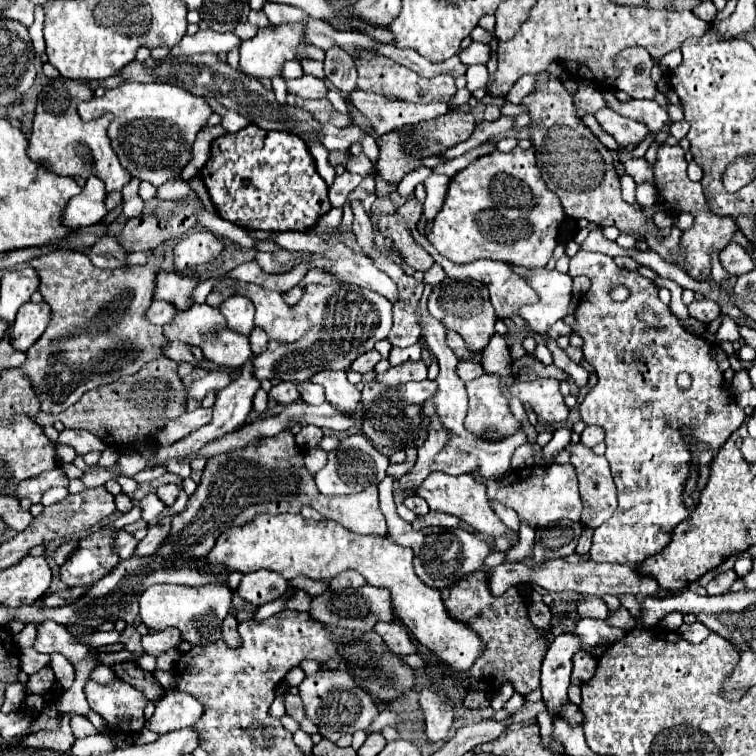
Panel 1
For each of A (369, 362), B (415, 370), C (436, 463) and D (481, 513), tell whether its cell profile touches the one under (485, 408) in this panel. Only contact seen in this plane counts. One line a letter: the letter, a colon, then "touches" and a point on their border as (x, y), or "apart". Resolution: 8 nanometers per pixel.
A: apart
B: apart
C: touches (464, 418)
D: apart

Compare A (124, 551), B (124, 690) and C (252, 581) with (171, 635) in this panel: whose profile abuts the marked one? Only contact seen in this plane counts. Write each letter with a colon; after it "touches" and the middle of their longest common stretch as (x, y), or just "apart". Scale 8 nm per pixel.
A: apart
B: apart
C: apart

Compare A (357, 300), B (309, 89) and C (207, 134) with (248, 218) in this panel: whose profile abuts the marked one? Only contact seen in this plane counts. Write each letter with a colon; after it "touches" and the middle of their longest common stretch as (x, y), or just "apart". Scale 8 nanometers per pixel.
A: apart
B: apart
C: touches (209, 152)

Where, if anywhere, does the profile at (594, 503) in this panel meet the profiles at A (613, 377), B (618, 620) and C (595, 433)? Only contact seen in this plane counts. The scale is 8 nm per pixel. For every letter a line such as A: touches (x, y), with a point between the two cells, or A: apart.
A: touches (615, 490)
B: apart
C: touches (586, 445)

